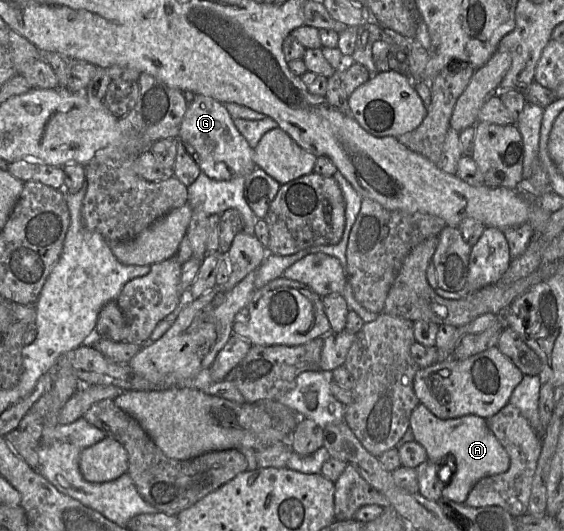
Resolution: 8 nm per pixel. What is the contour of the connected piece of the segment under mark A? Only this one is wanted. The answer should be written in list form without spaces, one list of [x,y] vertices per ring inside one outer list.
[[[419,404],[410,416],[410,426],[414,441],[423,446],[428,460],[433,463],[455,463],[450,481],[442,490],[442,498],[464,503],[475,484],[484,477],[504,473],[510,459],[489,429],[486,419],[477,415],[466,415],[454,419],[440,419],[423,404]]]

